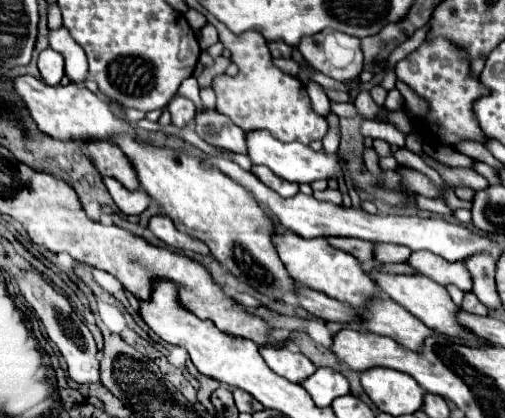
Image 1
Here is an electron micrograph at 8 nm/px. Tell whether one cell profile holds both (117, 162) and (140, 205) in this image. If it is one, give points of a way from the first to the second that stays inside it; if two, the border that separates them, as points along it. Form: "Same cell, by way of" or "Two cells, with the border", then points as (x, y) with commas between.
Two cells, with the border (102, 176), (114, 177), (115, 179), (117, 179), (117, 181), (120, 181), (125, 187), (128, 187), (130, 190), (139, 190), (141, 188)

